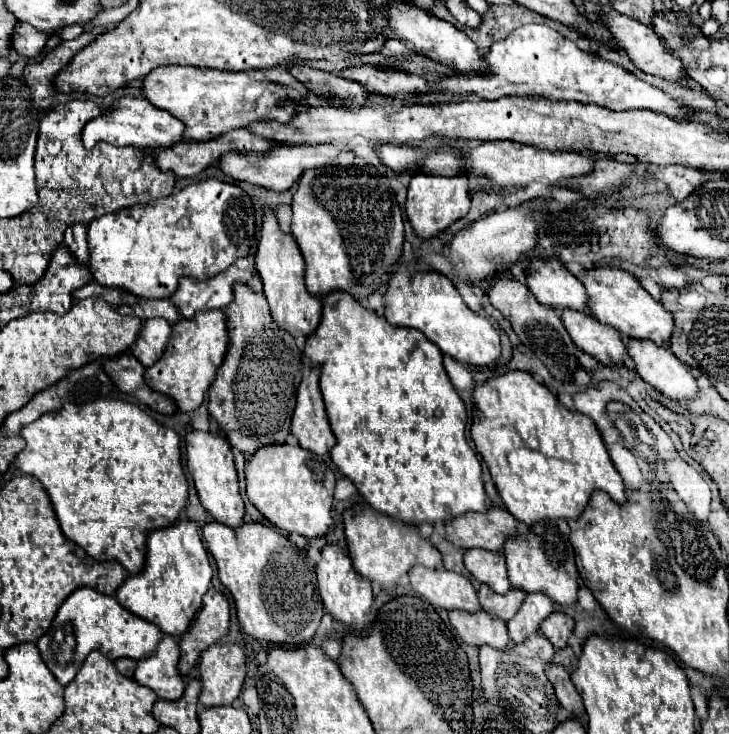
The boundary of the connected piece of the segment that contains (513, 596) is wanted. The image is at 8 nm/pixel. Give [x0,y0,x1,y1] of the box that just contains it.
[478,585,526,621]

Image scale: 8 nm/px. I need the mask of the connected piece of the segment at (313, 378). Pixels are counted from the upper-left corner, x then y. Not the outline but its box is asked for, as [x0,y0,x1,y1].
[290,367,336,455]

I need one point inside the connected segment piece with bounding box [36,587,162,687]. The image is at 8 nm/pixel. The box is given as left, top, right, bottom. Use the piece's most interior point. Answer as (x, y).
(86, 621)

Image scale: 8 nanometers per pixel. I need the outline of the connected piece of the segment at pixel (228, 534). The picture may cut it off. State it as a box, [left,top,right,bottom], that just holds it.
[202,521,324,647]

